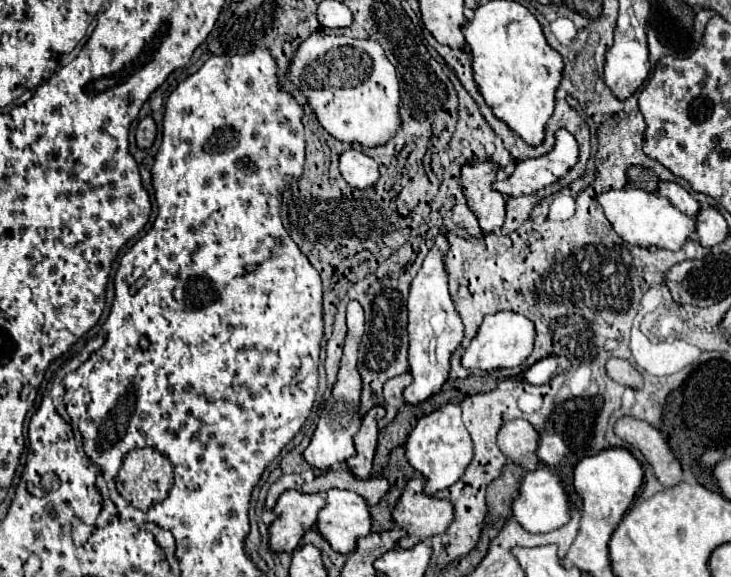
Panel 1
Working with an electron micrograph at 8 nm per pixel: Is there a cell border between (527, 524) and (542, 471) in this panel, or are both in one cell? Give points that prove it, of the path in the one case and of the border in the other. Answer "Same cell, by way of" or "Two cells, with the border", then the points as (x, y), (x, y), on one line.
Same cell, by way of (531, 496)

